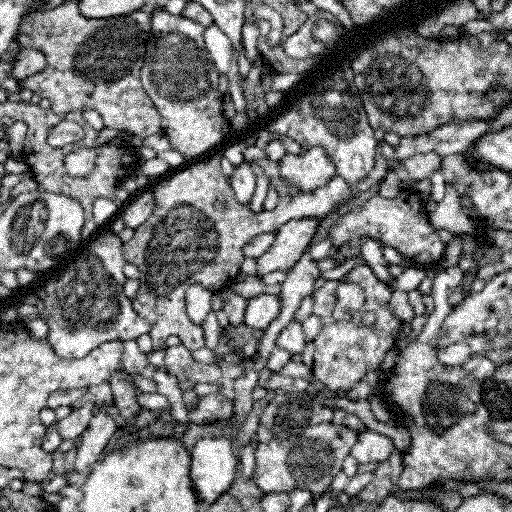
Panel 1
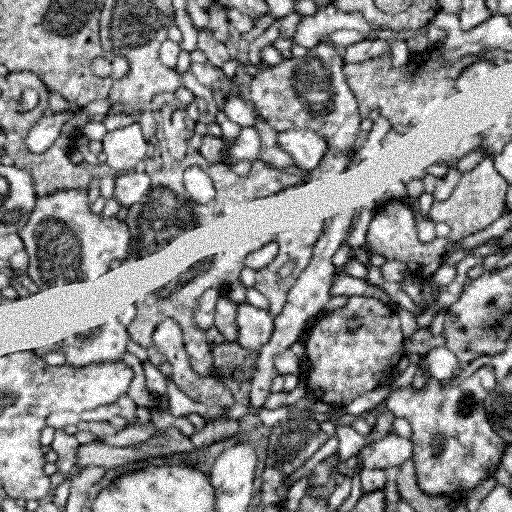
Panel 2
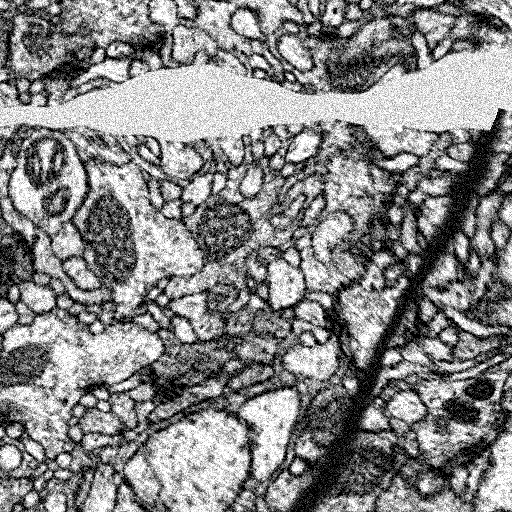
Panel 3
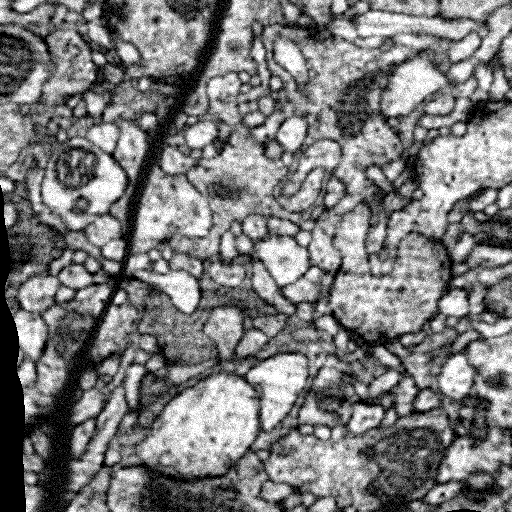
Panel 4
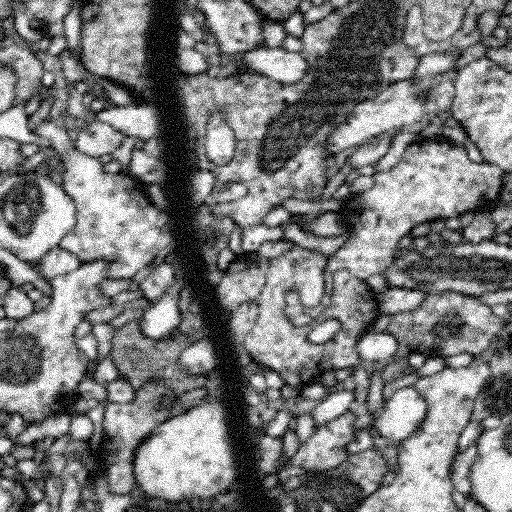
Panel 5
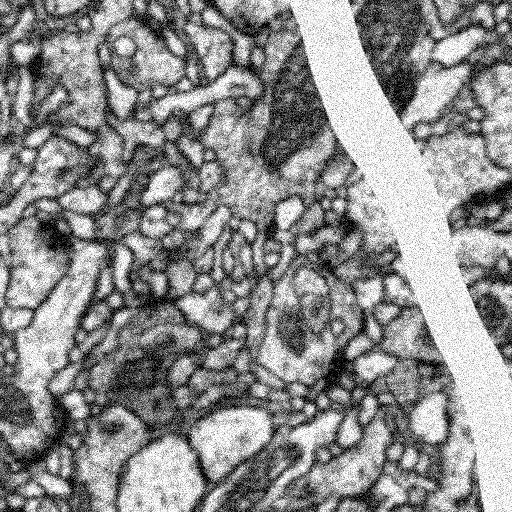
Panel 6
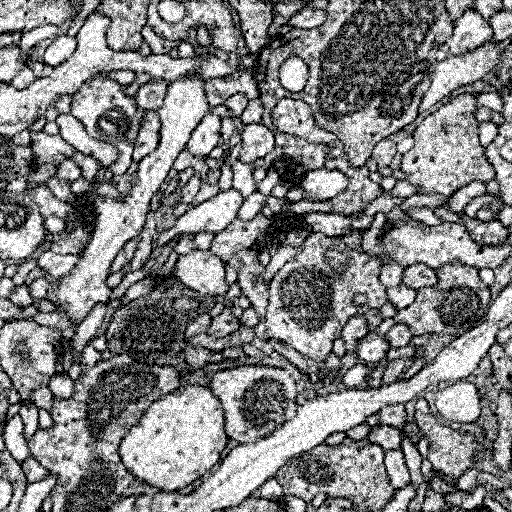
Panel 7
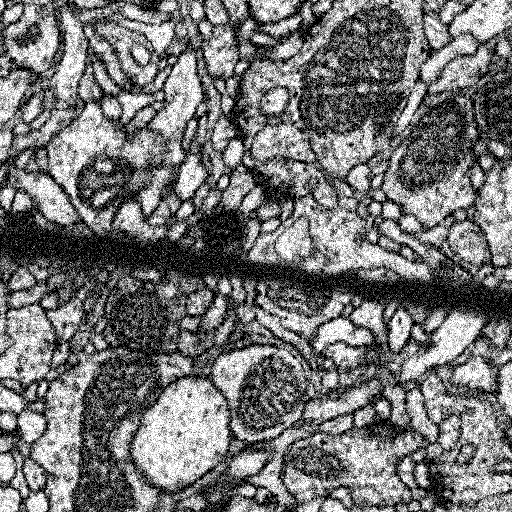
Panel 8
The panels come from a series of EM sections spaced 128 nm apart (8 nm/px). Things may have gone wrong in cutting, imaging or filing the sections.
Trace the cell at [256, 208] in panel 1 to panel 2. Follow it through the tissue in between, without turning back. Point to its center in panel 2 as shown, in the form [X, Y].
[230, 130]

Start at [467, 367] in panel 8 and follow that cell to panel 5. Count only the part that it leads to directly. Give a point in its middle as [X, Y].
[403, 413]

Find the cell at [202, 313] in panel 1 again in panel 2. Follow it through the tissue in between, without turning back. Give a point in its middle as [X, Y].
[204, 316]

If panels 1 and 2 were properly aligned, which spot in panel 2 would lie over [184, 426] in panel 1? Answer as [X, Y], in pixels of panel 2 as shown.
[195, 467]

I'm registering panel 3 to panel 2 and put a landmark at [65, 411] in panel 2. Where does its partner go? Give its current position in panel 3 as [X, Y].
[98, 383]

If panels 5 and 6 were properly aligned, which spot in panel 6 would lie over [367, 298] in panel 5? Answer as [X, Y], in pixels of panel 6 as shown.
[363, 314]

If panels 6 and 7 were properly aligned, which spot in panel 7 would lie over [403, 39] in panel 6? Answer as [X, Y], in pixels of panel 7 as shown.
[407, 36]

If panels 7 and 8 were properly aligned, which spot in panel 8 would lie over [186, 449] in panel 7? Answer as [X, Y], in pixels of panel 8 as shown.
[187, 456]

